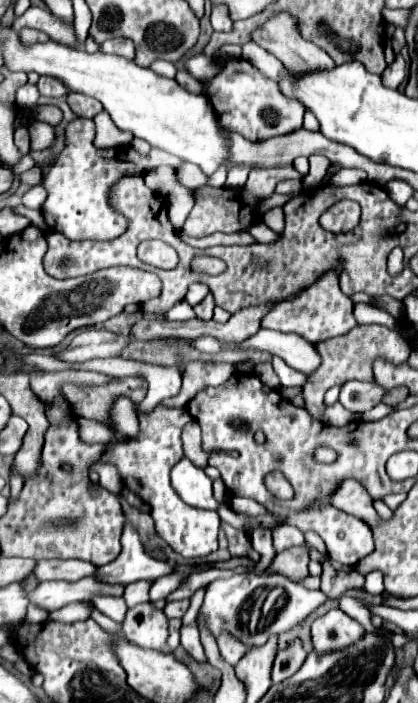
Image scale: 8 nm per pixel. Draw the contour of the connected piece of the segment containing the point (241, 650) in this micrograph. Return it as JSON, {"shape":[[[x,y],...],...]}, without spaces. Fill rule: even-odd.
{"shape":[[[220,635],[218,637],[218,647],[220,647],[220,655],[230,663],[230,665],[238,665],[238,661],[244,657],[244,653],[248,651],[246,645],[240,645],[240,641],[236,641],[230,635]]]}

